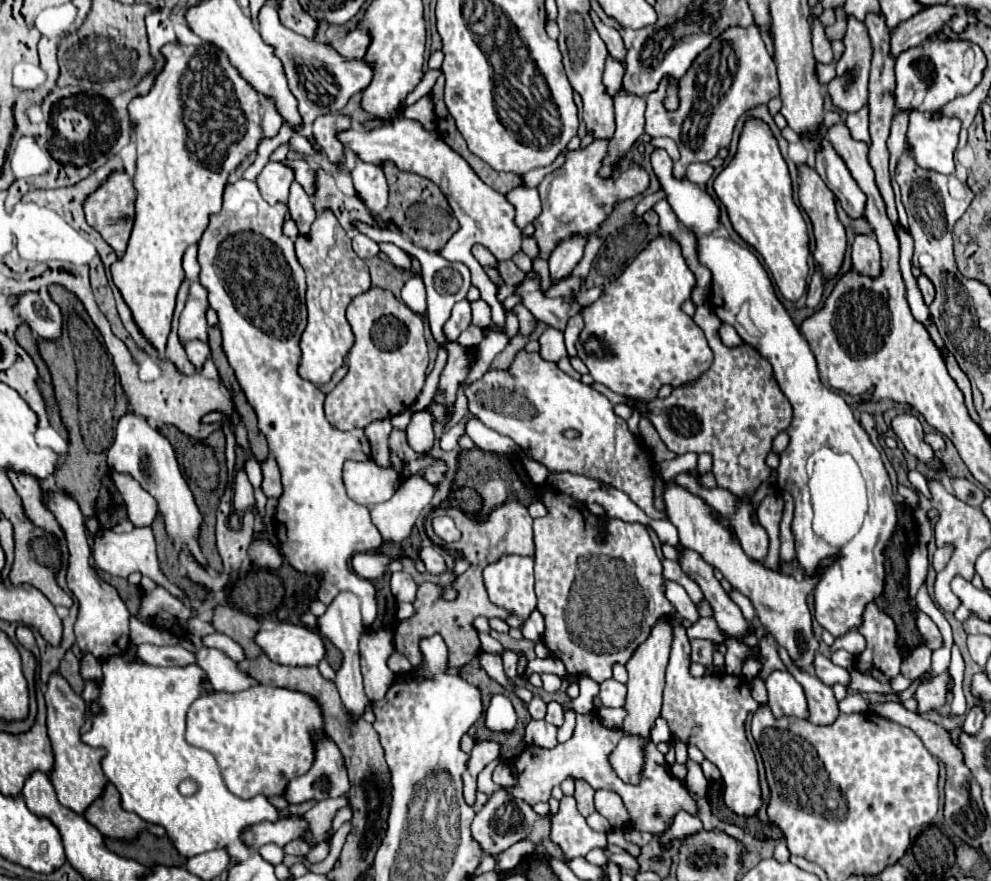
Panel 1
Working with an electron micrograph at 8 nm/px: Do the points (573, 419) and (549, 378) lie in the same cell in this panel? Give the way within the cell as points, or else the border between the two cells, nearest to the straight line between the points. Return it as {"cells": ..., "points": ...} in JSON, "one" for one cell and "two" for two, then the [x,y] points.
{"cells":"one","points":[[574,415]]}

